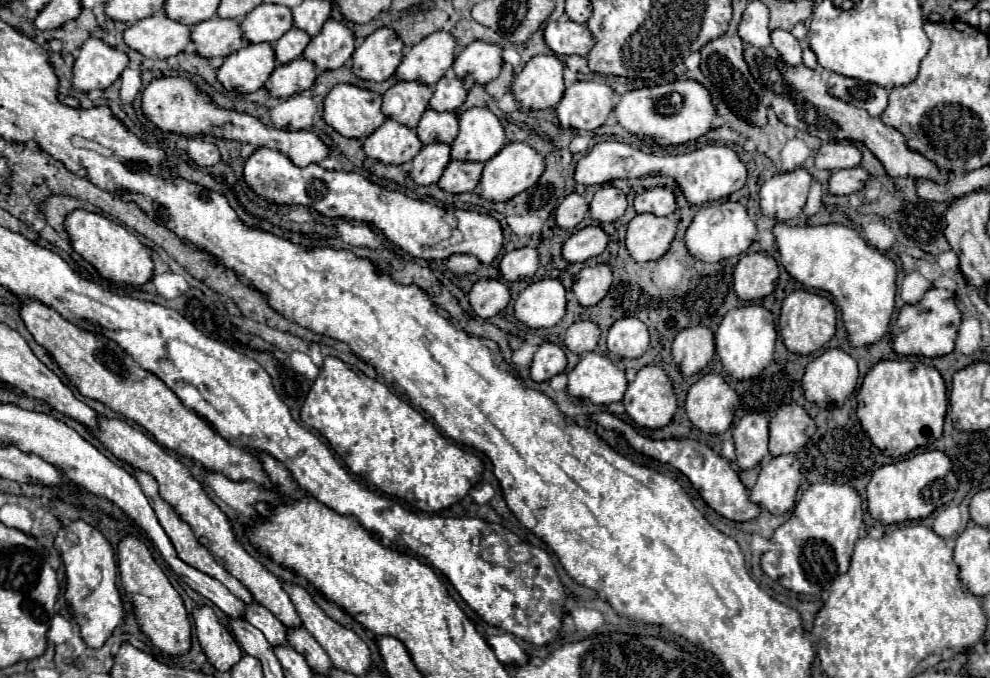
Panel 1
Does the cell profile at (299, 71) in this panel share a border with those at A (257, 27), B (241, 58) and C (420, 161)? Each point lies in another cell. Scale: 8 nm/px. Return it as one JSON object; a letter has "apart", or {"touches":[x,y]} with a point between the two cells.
{"A":"apart","B":{"touches":[269,75]},"C":"apart"}

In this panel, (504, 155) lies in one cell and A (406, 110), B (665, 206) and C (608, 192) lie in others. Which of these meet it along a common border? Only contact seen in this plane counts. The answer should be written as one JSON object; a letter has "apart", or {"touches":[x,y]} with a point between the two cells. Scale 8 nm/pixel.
{"A":"apart","B":"apart","C":"apart"}

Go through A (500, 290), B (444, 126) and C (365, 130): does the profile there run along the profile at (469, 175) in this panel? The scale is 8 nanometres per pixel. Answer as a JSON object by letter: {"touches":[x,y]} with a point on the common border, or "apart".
{"A":"apart","B":"apart","C":"apart"}

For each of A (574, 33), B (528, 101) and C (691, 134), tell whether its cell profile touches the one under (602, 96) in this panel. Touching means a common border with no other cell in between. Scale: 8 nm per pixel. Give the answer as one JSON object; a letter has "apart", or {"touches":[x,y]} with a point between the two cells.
{"A":"apart","B":{"touches":[561,97]},"C":{"touches":[614,104]}}

